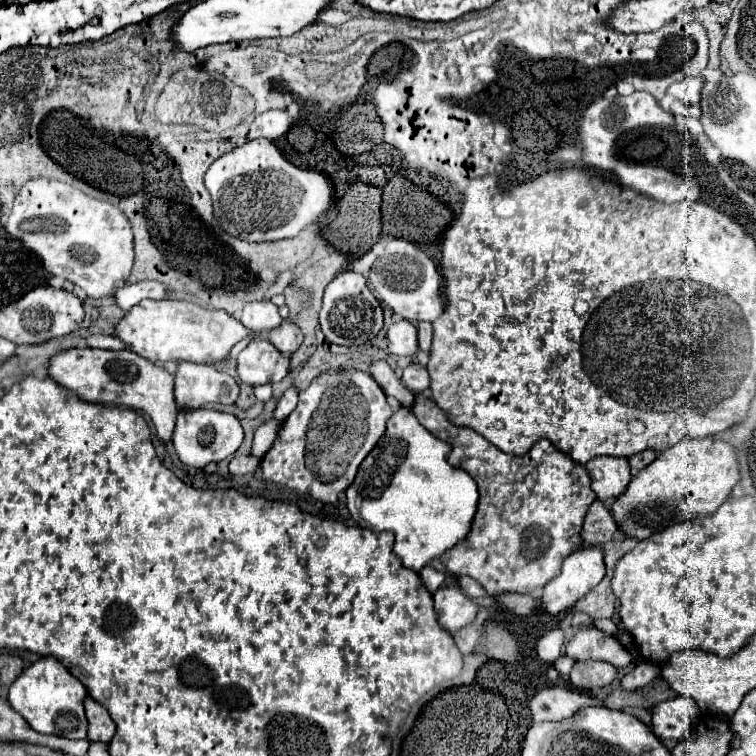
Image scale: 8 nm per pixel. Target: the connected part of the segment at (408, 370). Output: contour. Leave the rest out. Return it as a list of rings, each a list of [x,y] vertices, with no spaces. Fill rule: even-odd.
[[[412,363],[404,369],[401,381],[413,393],[421,393],[429,387],[430,377],[425,367]]]

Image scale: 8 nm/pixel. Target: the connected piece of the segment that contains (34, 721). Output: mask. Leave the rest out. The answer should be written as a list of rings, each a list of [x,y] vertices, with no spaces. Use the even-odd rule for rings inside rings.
[[[39,658],[11,684],[7,702],[11,708],[25,718],[25,722],[39,734],[63,736],[69,740],[87,738],[87,718],[83,710],[83,700],[87,698],[85,686],[63,668],[57,658]]]

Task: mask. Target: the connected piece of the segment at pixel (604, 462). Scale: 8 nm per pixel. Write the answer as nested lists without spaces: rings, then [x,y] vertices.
[[[593,458],[585,468],[591,476],[591,488],[601,502],[619,498],[631,482],[625,458]]]

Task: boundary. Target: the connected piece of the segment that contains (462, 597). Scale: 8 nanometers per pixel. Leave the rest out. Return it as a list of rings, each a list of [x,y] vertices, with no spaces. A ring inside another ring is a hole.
[[[441,586],[439,590],[435,590],[433,600],[439,624],[451,634],[471,624],[479,610],[479,604],[473,598],[469,598],[461,588]]]

